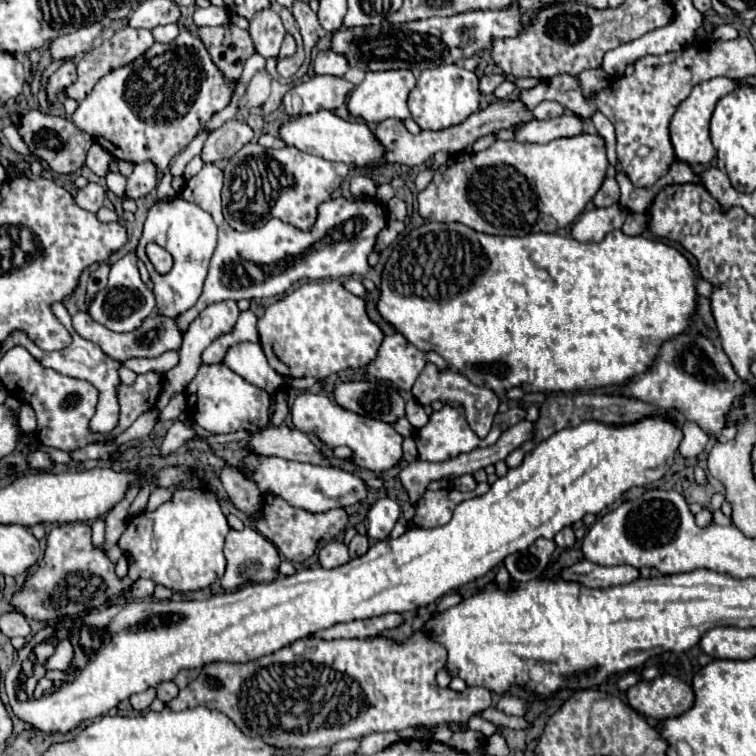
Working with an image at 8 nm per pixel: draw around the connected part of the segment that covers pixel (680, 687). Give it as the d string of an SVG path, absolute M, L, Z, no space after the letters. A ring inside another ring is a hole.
M664 674L650 682L638 682L626 692L628 704L642 716L652 720L664 720L668 716L680 716L694 704L692 688L676 676Z

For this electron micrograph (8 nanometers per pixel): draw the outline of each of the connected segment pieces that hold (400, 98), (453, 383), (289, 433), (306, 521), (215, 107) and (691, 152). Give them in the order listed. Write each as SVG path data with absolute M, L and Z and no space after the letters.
M384 70L384 72L366 72L364 80L350 92L348 110L350 114L364 118L366 122L382 122L386 118L406 120L410 116L408 110L408 94L414 88L416 78L412 70Z
M430 362L430 364L426 364L426 366L424 366L424 370L420 372L420 376L416 378L416 384L414 384L414 388L412 388L412 394L414 394L414 398L416 398L420 404L424 404L424 406L432 404L434 400L464 406L466 416L470 418L472 430L474 430L480 438L484 438L484 436L490 432L490 426L492 426L492 420L494 420L494 414L496 414L498 404L500 404L498 396L496 396L492 390L472 384L466 376L462 376L462 374L454 372L452 368L438 370L432 362Z
M268 426L260 432L256 432L248 444L248 448L256 454L266 454L266 456L280 456L286 460L296 460L296 462L308 462L316 466L330 466L330 458L326 458L310 440L304 432L298 428L276 428Z
M268 494L268 496L264 496L262 516L254 518L250 522L256 526L256 530L262 536L266 536L270 542L274 542L278 552L284 554L290 562L304 562L316 552L316 548L322 540L330 542L346 528L348 514L344 510L328 510L324 514L312 514L312 512L306 512L300 508L292 508L282 498Z
M180 30L176 42L172 44L154 44L134 62L112 70L80 102L74 112L74 124L88 132L104 150L108 150L118 160L128 160L134 164L152 162L162 176L168 168L168 162L188 146L196 132L204 128L204 124L220 112L232 98L234 84L226 84L220 70L214 66L208 50L204 48L198 36L192 36L188 30Z
M712 78L706 82L700 82L698 86L692 88L690 96L678 106L672 122L670 122L670 138L672 138L672 146L676 152L678 160L684 160L688 164L708 164L714 156L716 150L710 142L710 118L714 112L716 102L738 88L738 82L732 78Z

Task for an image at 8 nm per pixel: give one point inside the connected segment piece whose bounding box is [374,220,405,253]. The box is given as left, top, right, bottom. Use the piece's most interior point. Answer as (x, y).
(393, 229)

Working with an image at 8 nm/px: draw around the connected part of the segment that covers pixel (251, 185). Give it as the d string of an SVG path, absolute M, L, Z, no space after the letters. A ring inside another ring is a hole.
M248 142L224 166L222 212L226 222L238 232L260 228L270 218L280 218L300 230L310 230L316 222L318 206L340 188L346 176L348 166L342 162L328 162L294 146L266 150L258 142Z

